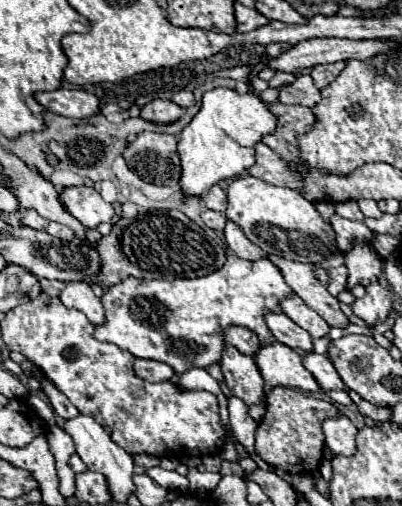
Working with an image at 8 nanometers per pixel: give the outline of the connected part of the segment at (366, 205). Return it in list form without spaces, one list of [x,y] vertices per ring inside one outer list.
[[[361,200],[359,202],[359,208],[361,208],[361,212],[367,218],[381,218],[381,210],[377,208],[377,202],[375,200]]]

